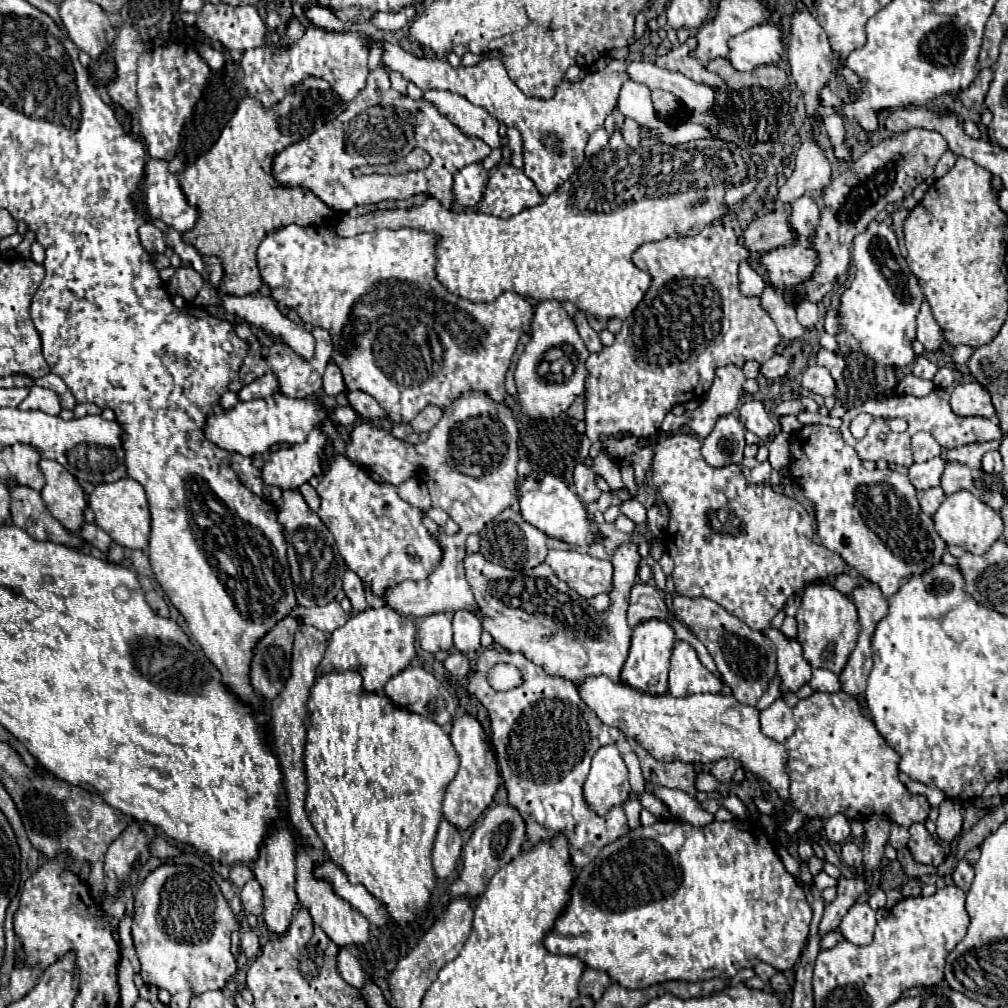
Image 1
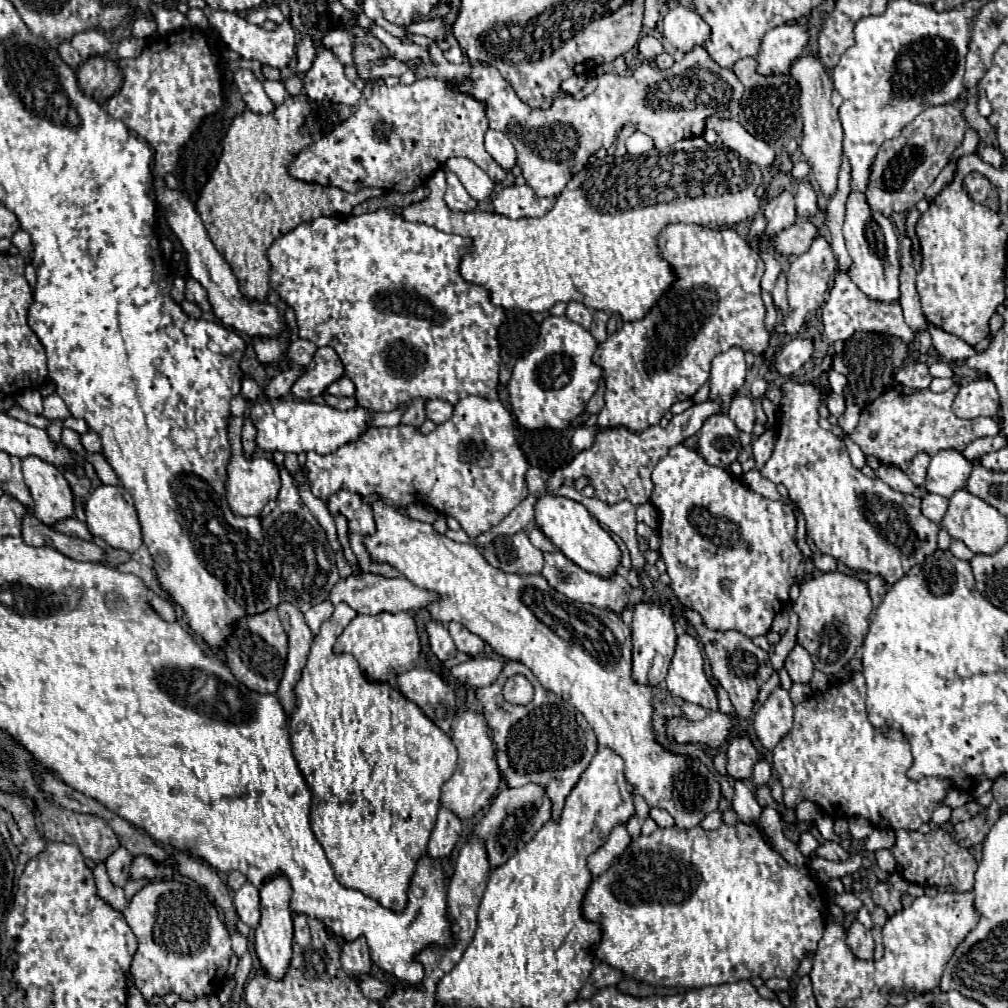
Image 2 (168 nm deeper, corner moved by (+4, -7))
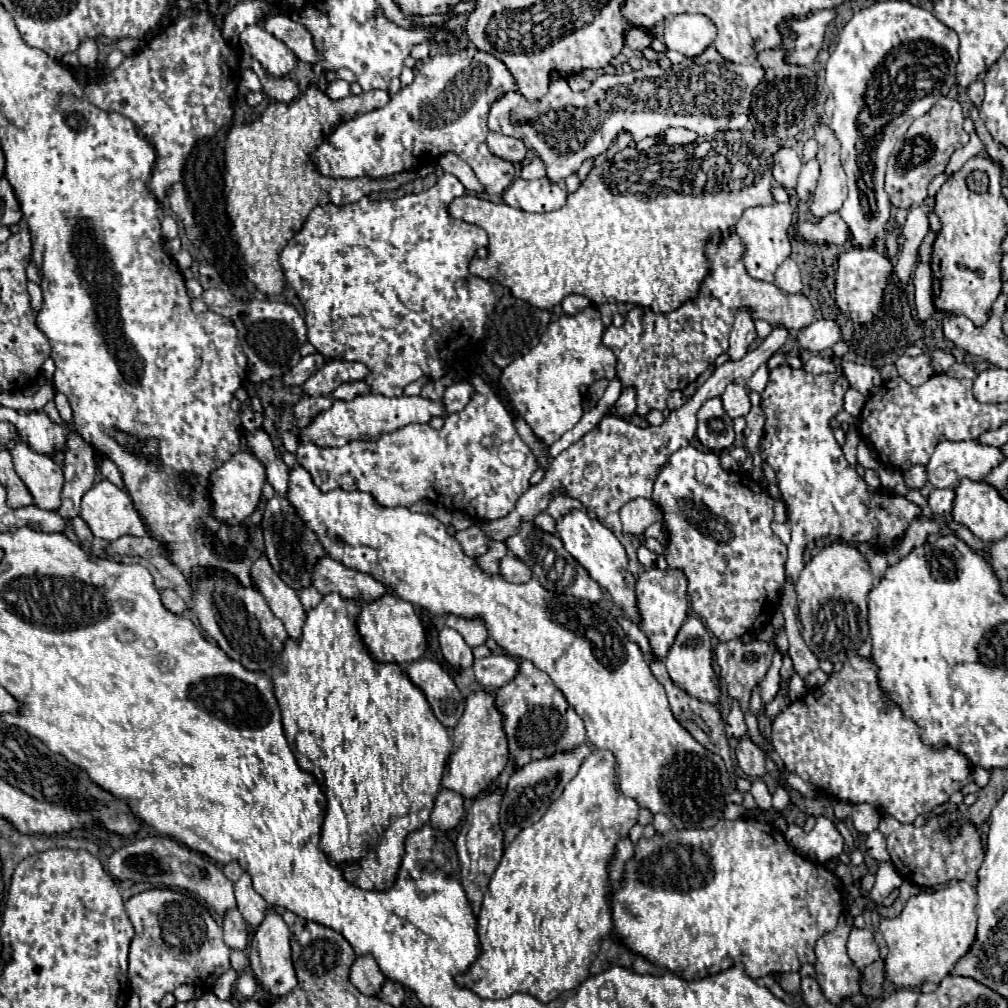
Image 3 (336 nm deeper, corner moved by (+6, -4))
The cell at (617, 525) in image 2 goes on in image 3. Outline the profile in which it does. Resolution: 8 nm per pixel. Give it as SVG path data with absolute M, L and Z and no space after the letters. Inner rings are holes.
M560 495L560 497L556 497L556 499L550 501L546 513L552 515L554 519L560 519L560 517L564 517L564 513L568 513L568 511L572 511L572 509L580 509L580 503L578 503L576 499L572 499L572 497Z

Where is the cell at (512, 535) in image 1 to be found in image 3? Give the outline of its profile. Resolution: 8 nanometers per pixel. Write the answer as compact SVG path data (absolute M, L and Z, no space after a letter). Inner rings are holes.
M506 555L500 561L500 573L506 581L512 581L512 583L528 583L532 577L532 571L512 555Z

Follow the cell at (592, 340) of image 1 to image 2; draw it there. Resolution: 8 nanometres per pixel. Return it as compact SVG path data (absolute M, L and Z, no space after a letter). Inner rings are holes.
M568 302L568 310L566 310L566 316L568 316L572 322L580 324L582 328L590 330L592 314L590 314L590 310L588 310L584 304L580 304L580 302Z

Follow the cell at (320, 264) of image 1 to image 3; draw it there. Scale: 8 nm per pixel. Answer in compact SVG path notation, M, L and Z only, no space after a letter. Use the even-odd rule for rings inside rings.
M450 173L440 175L438 183L422 193L412 193L412 195L404 195L400 199L384 199L384 201L372 201L368 197L362 197L356 203L348 203L348 205L320 205L316 209L312 209L312 213L308 215L304 227L300 229L300 233L294 235L294 239L288 241L286 249L280 255L280 263L286 275L286 281L294 287L298 299L302 301L304 309L306 309L306 327L308 327L308 341L324 355L330 359L340 359L340 361L360 361L370 369L370 375L366 377L366 383L370 385L372 393L380 393L384 397L400 397L404 387L408 383L414 383L416 379L420 379L422 375L428 375L432 379L440 379L446 369L448 369L448 361L453 361L454 354L462 348L466 343L478 343L484 337L484 323L486 317L492 313L494 309L494 293L492 293L492 285L480 277L472 277L468 273L468 265L470 259L476 255L478 247L488 245L488 235L484 229L480 229L478 225L470 225L466 221L460 221L456 217L452 217L448 213L448 203L452 199L464 195L466 189L464 185Z

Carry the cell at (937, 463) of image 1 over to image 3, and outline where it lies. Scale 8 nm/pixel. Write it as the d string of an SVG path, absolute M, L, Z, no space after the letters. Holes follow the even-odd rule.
M976 439L972 441L942 441L936 451L930 457L930 463L926 465L926 475L928 481L938 487L938 489L954 489L956 485L960 485L960 481L964 477L972 479L972 481L984 481L984 477L1004 461L1006 457L1002 455L1000 447L990 447L990 445L980 445Z

